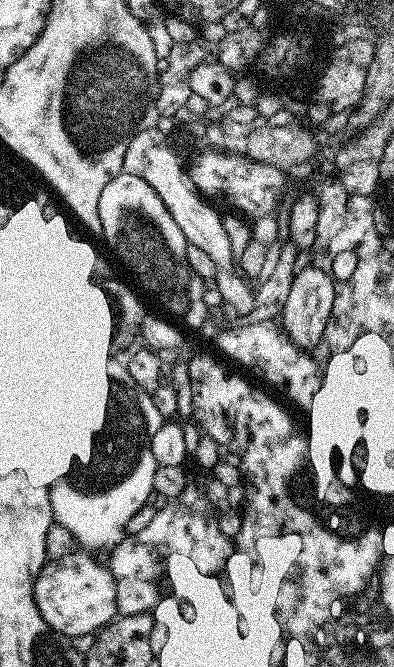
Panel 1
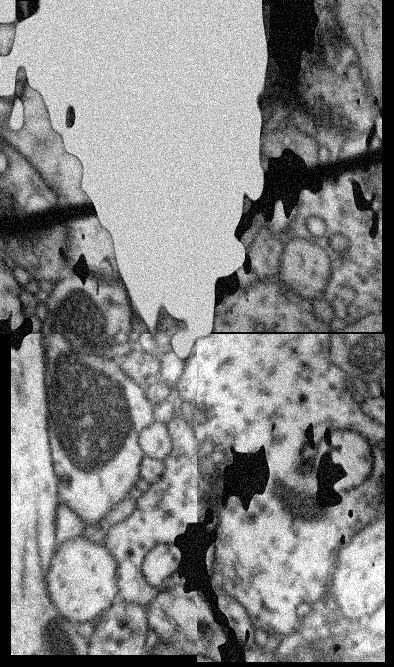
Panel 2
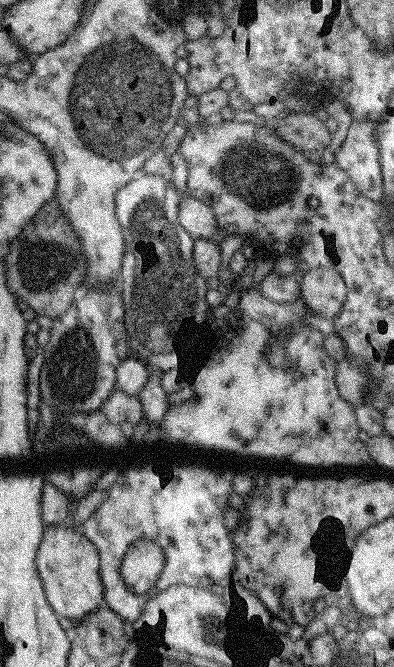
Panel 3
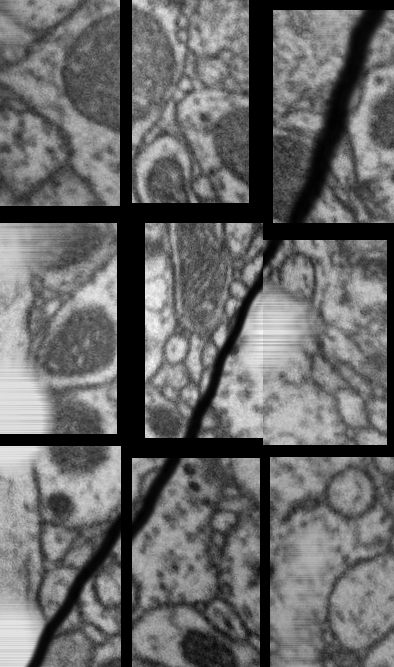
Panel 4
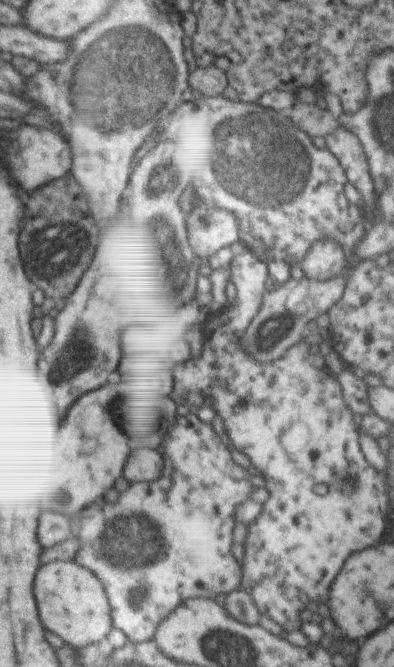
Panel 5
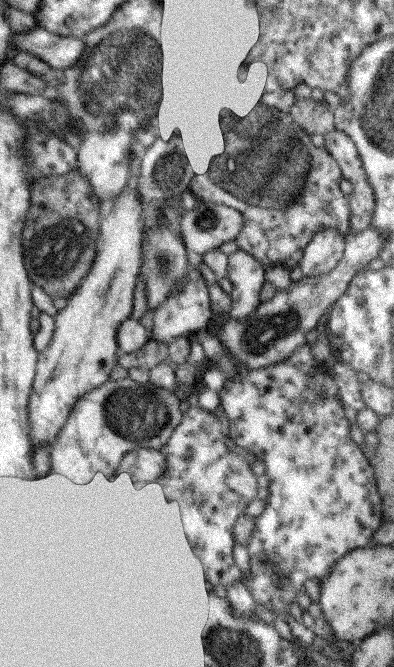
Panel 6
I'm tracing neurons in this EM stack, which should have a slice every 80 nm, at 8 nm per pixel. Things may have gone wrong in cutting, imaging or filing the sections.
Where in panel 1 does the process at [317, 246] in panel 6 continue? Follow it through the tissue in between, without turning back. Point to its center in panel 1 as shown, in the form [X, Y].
[309, 303]

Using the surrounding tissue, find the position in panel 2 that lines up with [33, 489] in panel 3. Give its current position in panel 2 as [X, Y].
[47, 506]

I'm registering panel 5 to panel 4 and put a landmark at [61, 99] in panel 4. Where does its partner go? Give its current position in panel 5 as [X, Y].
[62, 111]

